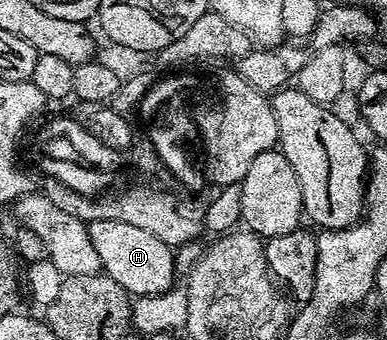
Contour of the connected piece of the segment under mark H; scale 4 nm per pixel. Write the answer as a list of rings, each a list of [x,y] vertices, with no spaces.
[[[91,220],[88,221],[88,226],[91,243],[95,246],[95,254],[99,254],[99,262],[105,275],[115,278],[115,282],[119,282],[119,286],[123,286],[123,290],[127,290],[130,297],[163,294],[167,289],[174,287],[174,249],[159,238],[155,238],[155,234],[151,234],[151,230],[142,230],[140,226],[131,226],[131,222],[119,222],[118,220]]]

